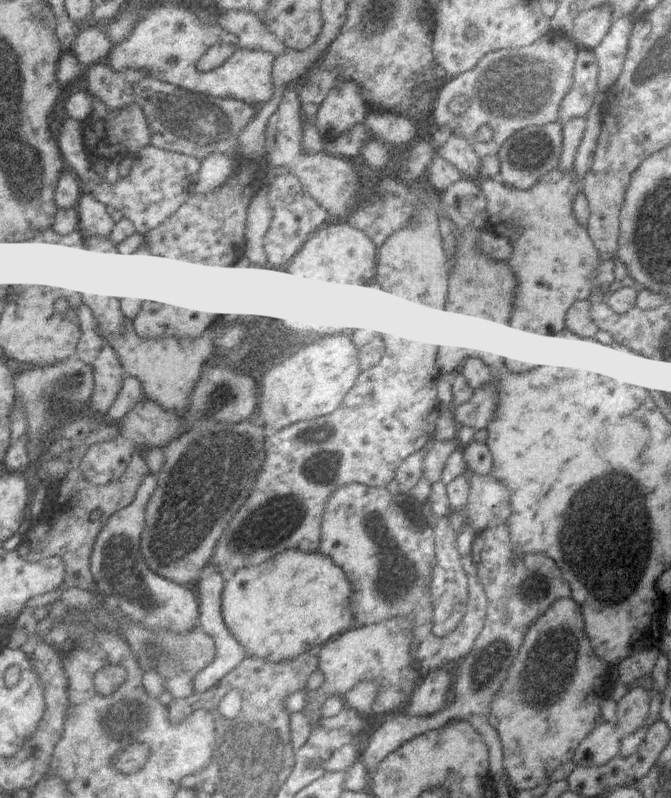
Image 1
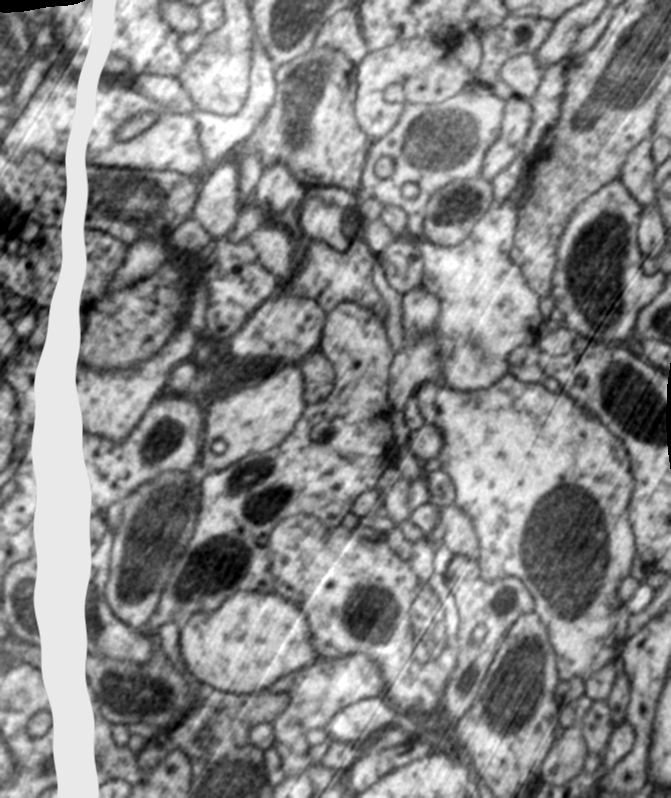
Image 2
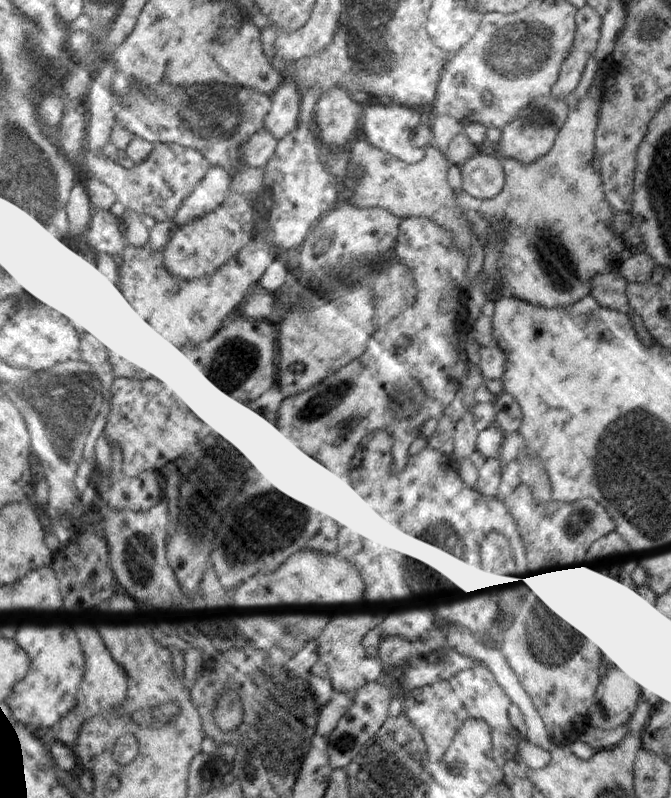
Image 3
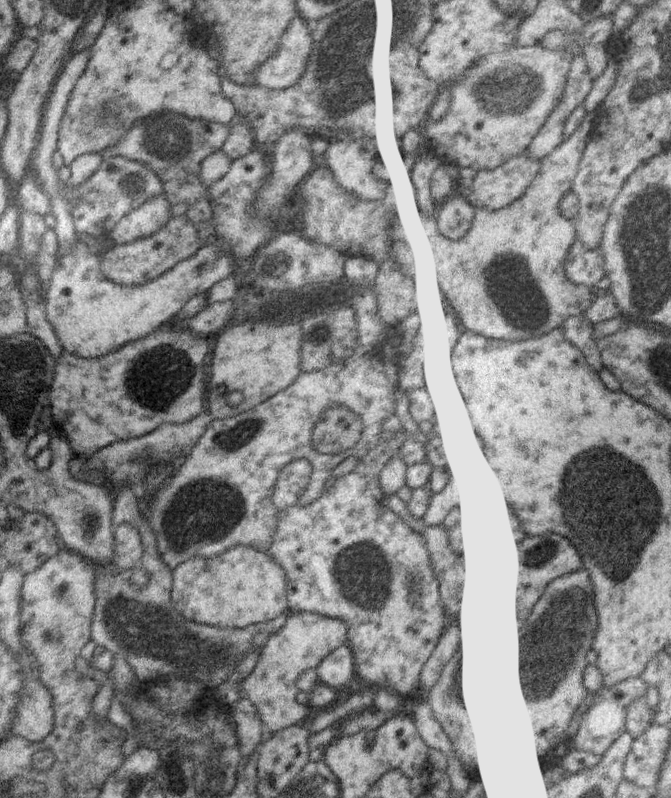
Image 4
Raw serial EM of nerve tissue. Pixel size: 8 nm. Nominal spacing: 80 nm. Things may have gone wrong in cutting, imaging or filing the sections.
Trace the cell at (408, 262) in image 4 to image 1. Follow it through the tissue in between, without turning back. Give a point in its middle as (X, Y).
(553, 259)

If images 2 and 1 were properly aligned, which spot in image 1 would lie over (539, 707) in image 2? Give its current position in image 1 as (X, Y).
(571, 694)

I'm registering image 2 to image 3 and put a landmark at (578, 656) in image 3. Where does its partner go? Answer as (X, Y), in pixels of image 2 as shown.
(528, 726)

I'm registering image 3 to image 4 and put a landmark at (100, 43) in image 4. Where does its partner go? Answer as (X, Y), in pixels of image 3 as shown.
(142, 28)

